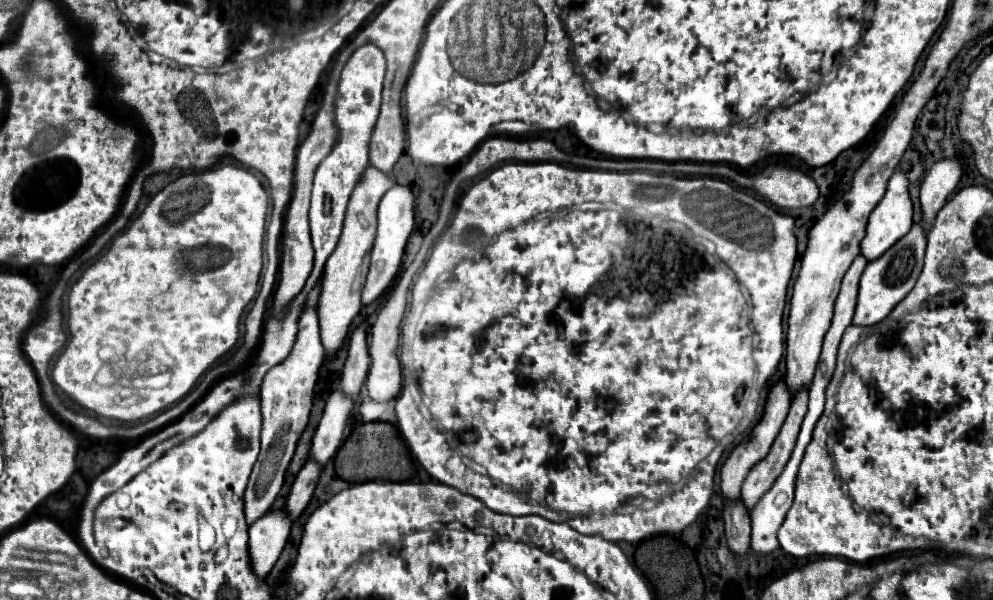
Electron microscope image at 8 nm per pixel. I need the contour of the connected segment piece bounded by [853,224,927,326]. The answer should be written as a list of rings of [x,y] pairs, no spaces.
[[[913,224],[909,234],[905,234],[885,254],[881,254],[879,258],[867,264],[859,282],[859,300],[857,300],[853,324],[861,324],[861,326],[877,324],[911,292],[923,268],[925,248],[927,248],[927,232],[923,232],[921,224]]]

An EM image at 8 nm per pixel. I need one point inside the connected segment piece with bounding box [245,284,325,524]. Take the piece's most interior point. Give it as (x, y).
(287, 395)

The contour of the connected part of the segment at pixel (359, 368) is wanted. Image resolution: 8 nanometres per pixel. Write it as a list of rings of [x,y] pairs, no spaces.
[[[359,326],[351,334],[349,342],[349,356],[343,368],[343,378],[341,378],[341,388],[343,392],[357,396],[361,392],[361,386],[365,382],[369,370],[369,352],[367,352],[367,328]]]

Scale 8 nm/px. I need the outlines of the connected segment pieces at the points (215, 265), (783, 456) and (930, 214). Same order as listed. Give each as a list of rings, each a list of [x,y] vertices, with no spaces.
[[[223,164],[205,172],[191,172],[181,176],[181,186],[163,188],[145,208],[145,212],[133,220],[109,246],[109,250],[85,270],[79,282],[71,288],[69,294],[69,330],[71,338],[53,368],[53,380],[56,387],[69,394],[80,408],[85,409],[97,418],[115,420],[120,423],[135,423],[135,420],[149,418],[175,402],[179,402],[198,382],[199,376],[227,350],[231,350],[239,338],[239,320],[245,306],[251,302],[257,290],[259,274],[263,268],[263,232],[265,232],[265,216],[267,216],[267,192],[259,184],[259,180],[245,168]]]
[[[803,388],[803,392],[799,392],[799,396],[795,396],[795,400],[791,402],[789,414],[783,422],[783,428],[779,430],[779,436],[775,438],[775,444],[771,446],[769,456],[759,460],[759,464],[751,468],[747,480],[743,482],[741,500],[747,504],[747,508],[753,508],[755,502],[767,492],[767,488],[771,488],[775,478],[783,472],[795,446],[805,412],[807,412],[807,390]]]
[[[945,158],[931,166],[923,184],[921,184],[921,208],[923,208],[923,226],[929,230],[935,214],[943,208],[951,192],[957,188],[961,180],[963,168],[959,158]]]

